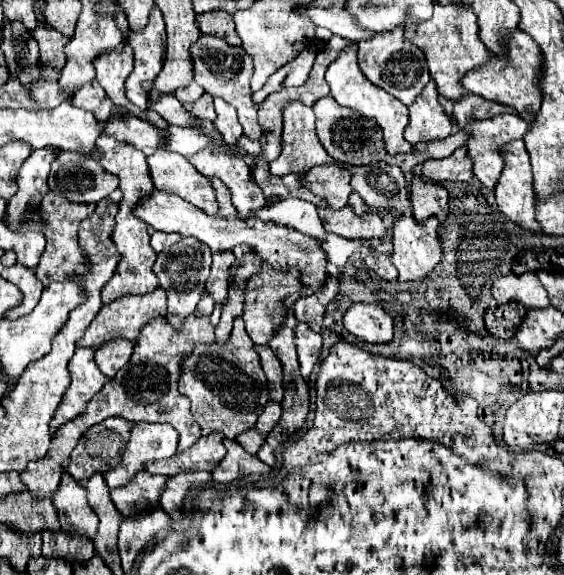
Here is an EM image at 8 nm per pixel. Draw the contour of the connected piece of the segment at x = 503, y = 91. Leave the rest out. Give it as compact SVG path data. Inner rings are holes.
M517 29L515 37L511 37L511 43L507 49L507 59L499 59L493 55L493 59L491 59L491 63L487 63L487 67L469 71L469 75L463 77L463 87L467 87L471 93L481 95L489 101L503 103L505 107L515 109L517 115L531 125L535 121L535 113L539 111L541 101L543 101L543 91L539 87L541 67L543 67L541 49L527 33Z

